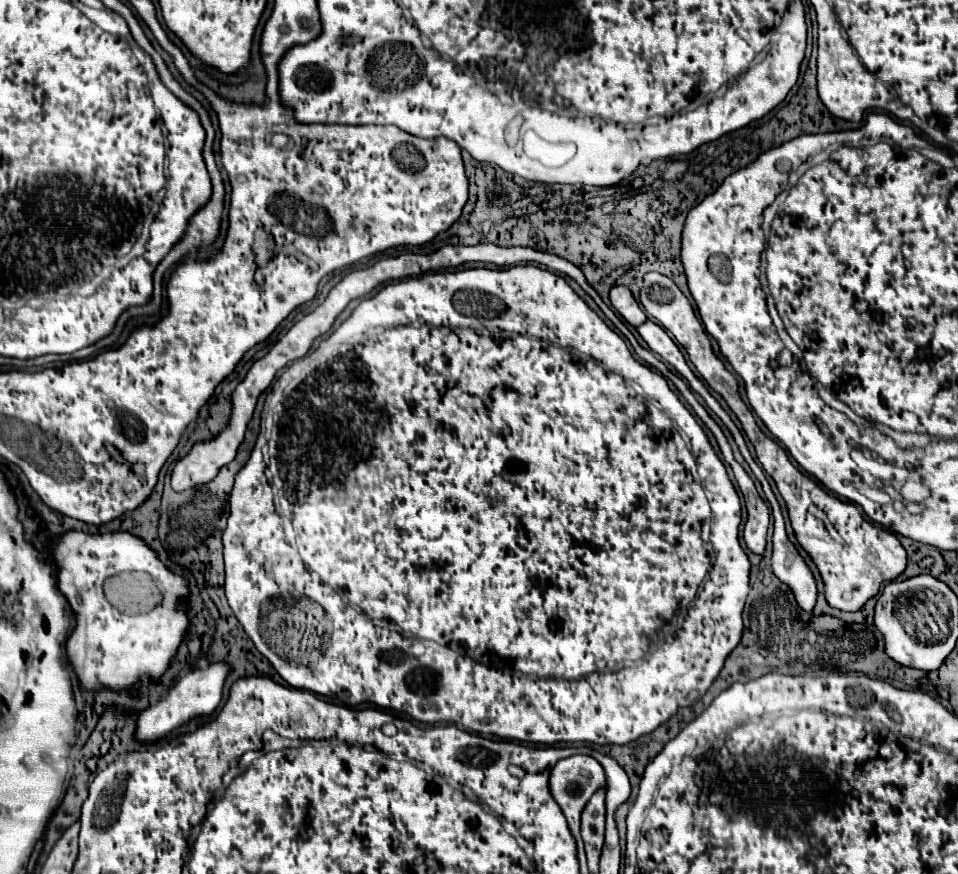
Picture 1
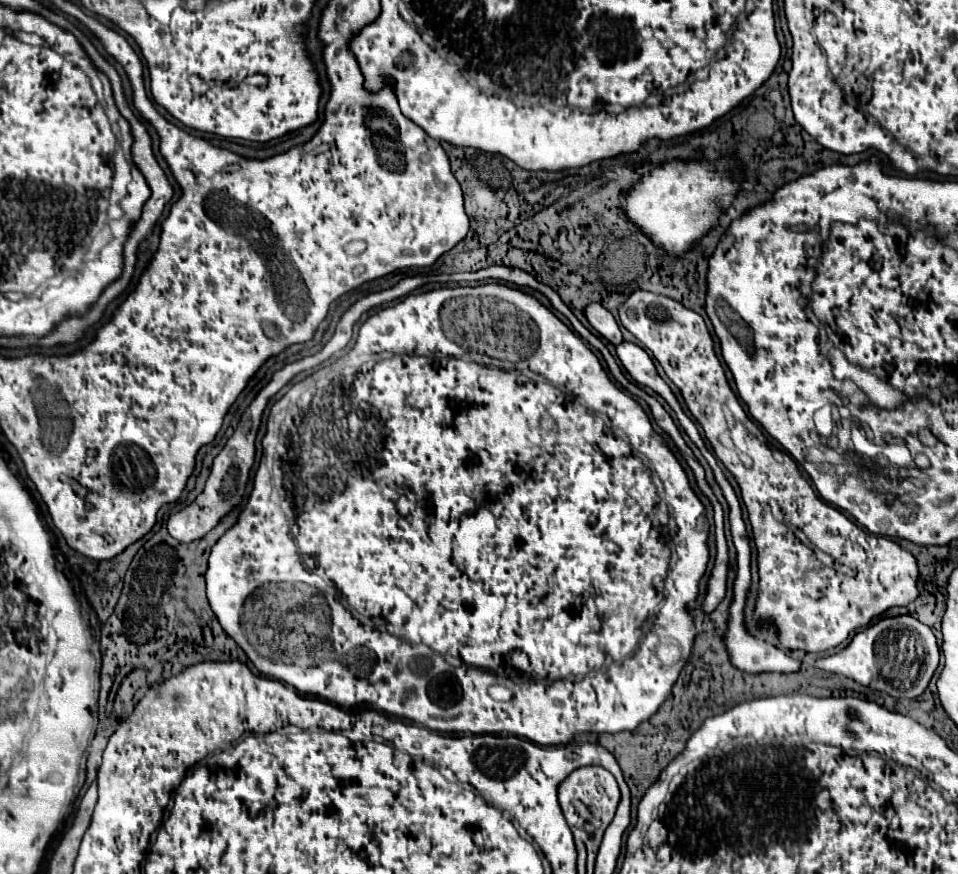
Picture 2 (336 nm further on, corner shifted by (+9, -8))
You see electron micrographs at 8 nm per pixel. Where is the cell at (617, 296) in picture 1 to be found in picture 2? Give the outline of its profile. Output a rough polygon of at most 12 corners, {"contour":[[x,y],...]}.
{"contour":[[591,303],[585,317],[607,341],[623,341],[615,317],[601,305]]}

